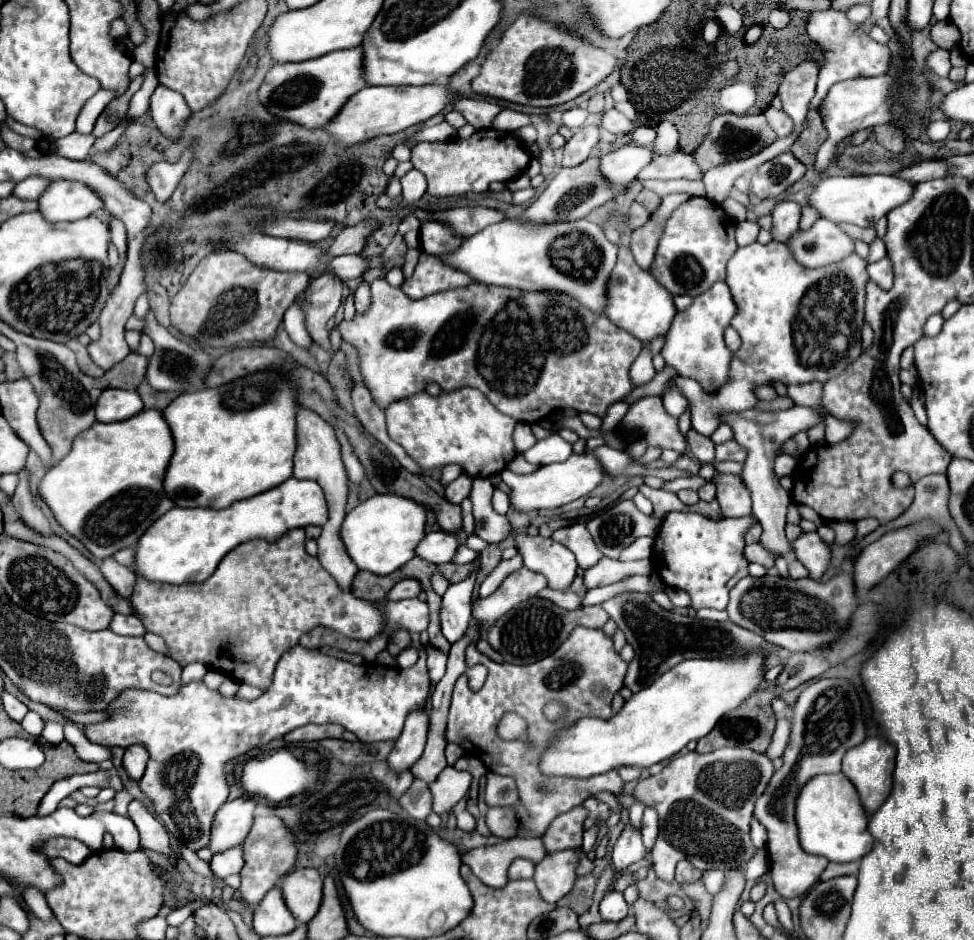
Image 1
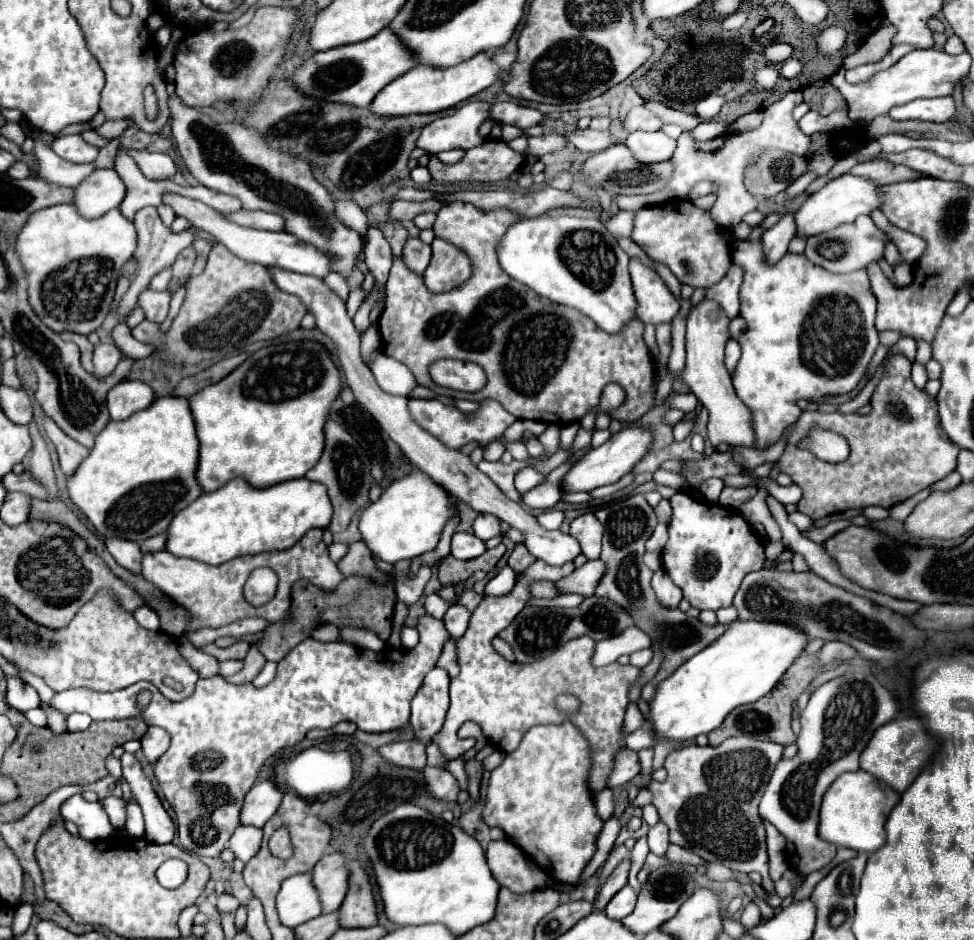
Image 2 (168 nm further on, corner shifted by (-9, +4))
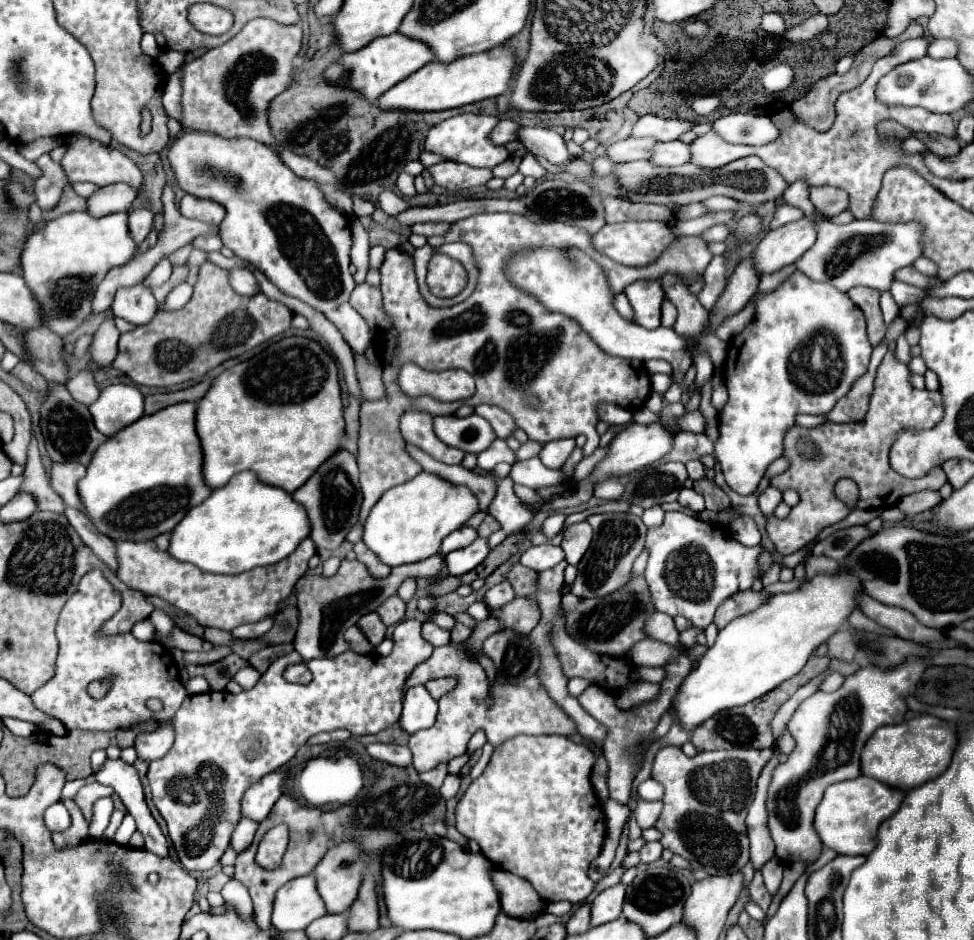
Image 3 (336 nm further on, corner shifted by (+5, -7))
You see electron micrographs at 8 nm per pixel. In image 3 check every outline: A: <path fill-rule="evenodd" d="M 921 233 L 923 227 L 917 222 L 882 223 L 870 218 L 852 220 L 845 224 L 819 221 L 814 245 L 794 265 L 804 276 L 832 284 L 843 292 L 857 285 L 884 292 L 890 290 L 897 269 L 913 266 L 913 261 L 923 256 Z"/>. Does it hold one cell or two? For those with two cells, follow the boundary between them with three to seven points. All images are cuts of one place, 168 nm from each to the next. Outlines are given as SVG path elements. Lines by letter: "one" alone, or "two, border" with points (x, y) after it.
A: one

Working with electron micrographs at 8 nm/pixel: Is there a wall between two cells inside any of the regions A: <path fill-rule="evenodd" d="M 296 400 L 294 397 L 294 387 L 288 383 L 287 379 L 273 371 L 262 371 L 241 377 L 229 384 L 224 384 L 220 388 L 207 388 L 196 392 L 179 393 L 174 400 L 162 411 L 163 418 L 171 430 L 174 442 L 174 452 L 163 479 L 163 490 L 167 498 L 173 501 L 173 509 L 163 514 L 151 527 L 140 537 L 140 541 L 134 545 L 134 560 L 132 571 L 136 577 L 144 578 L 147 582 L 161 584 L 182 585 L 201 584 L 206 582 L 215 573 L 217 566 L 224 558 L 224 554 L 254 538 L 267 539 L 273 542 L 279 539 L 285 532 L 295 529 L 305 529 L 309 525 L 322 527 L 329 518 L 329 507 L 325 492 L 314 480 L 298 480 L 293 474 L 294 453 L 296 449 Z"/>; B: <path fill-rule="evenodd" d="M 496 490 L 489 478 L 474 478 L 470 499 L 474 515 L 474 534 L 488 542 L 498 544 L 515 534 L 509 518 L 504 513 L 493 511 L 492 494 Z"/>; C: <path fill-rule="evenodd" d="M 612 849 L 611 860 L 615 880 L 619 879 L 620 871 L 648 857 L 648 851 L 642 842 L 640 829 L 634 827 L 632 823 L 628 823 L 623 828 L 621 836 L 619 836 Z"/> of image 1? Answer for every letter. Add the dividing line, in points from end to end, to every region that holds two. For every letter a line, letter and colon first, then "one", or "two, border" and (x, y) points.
A: two, border (292, 475), (275, 486), (243, 499), (236, 499), (227, 507), (174, 507)
B: one
C: one

